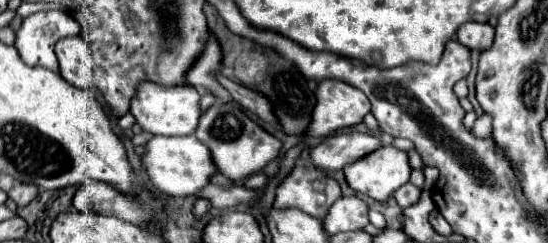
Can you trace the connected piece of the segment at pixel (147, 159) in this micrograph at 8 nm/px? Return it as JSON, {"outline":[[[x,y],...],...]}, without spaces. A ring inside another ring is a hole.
{"outline":[[[157,135],[157,137],[149,139],[145,149],[147,149],[145,155],[139,155],[139,159],[147,173],[147,179],[159,191],[163,191],[167,195],[173,195],[173,197],[195,195],[209,183],[209,177],[215,173],[209,151],[205,149],[205,145],[201,145],[197,141],[195,135],[189,135],[189,137],[161,137],[161,135]]]}

